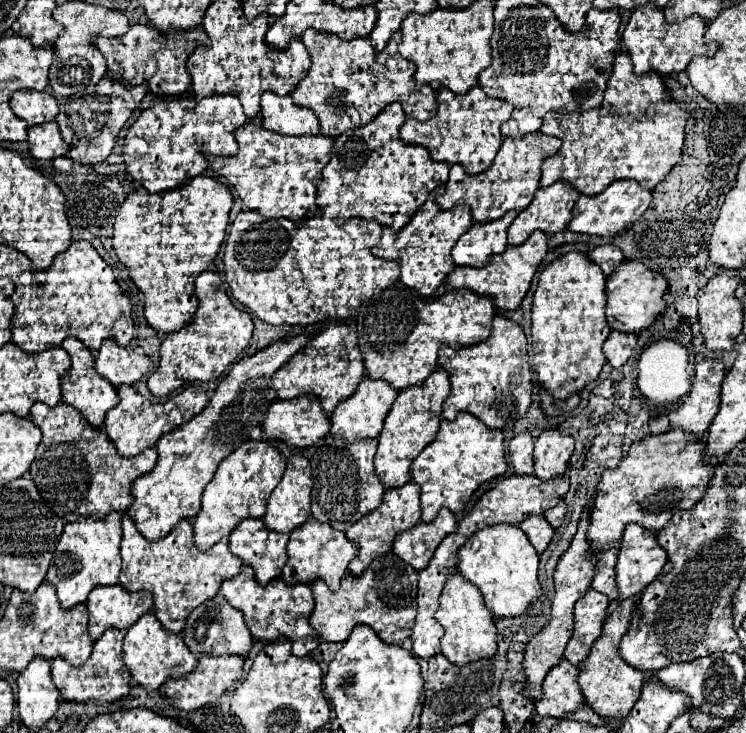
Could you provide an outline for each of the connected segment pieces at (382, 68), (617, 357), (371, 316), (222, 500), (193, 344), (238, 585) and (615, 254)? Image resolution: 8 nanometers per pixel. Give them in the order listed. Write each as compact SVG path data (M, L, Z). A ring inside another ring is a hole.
M312 28L304 32L302 42L308 48L312 66L290 96L294 104L306 106L316 114L324 136L336 138L348 128L368 124L384 108L384 104L398 100L408 116L414 116L416 120L434 118L436 92L428 86L416 84L414 64L402 58L398 52L400 32L392 34L384 52L376 52L368 38L340 40L338 36L316 32Z
M610 332L608 340L604 342L606 360L608 360L614 368L620 368L620 366L630 358L634 346L636 346L636 334Z
M396 282L356 310L358 346L364 356L366 374L388 380L396 390L422 384L436 370L438 348L442 344L460 348L482 342L490 334L494 314L496 306L490 296L476 296L470 290L450 290L428 300Z
M248 440L226 456L214 478L204 490L202 508L194 518L194 542L200 550L208 550L244 518L262 518L270 492L278 486L284 474L282 454L268 440Z
M206 270L196 278L198 310L182 330L166 334L160 346L160 364L148 378L148 388L154 396L168 396L182 384L192 380L214 380L224 374L224 370L236 362L240 352L248 346L252 336L252 318L246 310L236 308L228 294L222 278Z
M246 566L236 578L222 582L220 594L228 600L228 604L232 604L240 612L244 612L244 620L254 638L274 642L280 636L286 636L292 642L292 652L296 656L306 656L310 650L314 650L318 646L318 644L312 644L314 628L308 624L308 616L314 608L310 584L298 582L298 584L288 586L282 578L274 578L272 582L262 586L256 582L252 568Z
M604 244L592 250L590 258L602 268L602 272L608 276L612 274L612 270L624 260L624 254L620 252L620 248L616 248L614 244Z

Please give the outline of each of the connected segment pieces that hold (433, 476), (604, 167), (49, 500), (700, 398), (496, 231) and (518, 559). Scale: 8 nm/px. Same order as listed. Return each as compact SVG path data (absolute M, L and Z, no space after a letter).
M460 412L456 420L442 420L440 430L434 442L430 442L418 458L414 458L410 474L412 480L420 486L422 496L422 522L432 522L442 506L450 508L452 512L464 510L474 490L500 474L506 472L506 458L504 458L504 438L500 430L492 430L484 426L476 416L468 412Z
M616 52L614 68L604 92L600 108L586 110L582 114L546 114L542 132L562 140L562 148L544 160L542 186L550 186L558 180L570 182L582 194L598 194L610 182L630 178L640 182L642 188L654 190L658 182L680 162L684 142L686 112L672 98L662 74L646 72L642 76L632 72L630 56Z
M38 402L30 410L30 418L42 428L42 442L30 466L30 474L40 496L58 516L66 516L66 522L80 516L102 518L110 510L124 512L132 506L132 482L150 472L158 460L154 446L146 448L140 456L116 456L116 448L112 448L108 434L102 428L92 428L76 408L64 402L56 408Z
M702 360L696 364L690 392L682 404L668 412L670 428L684 430L694 440L702 440L720 406L720 384L724 364L720 360Z
M508 212L492 224L474 224L452 248L452 258L458 266L484 266L492 254L506 250L506 230L518 212Z
M494 524L492 528L482 528L480 532L474 532L466 540L466 544L458 550L458 572L476 584L484 596L486 608L494 616L518 616L528 610L528 604L534 602L540 596L540 582L538 582L538 552L532 548L530 540L524 536L524 532L518 526L512 524Z

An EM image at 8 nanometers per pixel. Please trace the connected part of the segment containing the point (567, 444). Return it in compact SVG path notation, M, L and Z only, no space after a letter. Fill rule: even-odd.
M556 428L542 430L534 446L534 474L542 480L562 476L572 456L574 438Z

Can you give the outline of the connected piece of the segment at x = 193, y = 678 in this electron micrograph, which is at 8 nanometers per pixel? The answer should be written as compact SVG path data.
M200 656L198 666L188 676L182 676L180 680L166 680L166 696L170 698L172 706L180 710L196 710L200 706L214 704L218 696L242 676L242 664L242 656Z

